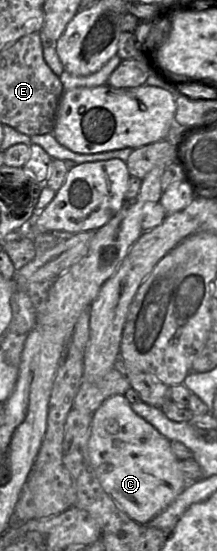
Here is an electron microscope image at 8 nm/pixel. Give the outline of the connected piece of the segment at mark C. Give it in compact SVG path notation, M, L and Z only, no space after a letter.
M125 395L110 396L92 413L88 454L96 477L118 507L141 525L164 511L188 486L170 444L134 413Z

